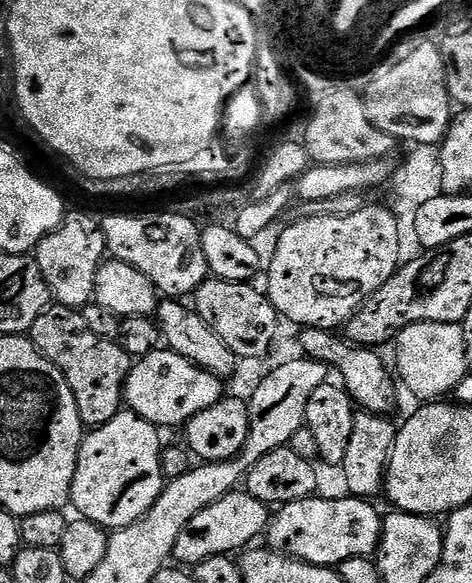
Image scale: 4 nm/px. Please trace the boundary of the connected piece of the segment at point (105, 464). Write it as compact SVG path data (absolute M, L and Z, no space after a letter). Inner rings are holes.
M121 409L110 421L91 428L80 445L78 465L72 482L70 503L73 508L76 506L75 514L105 529L125 527L142 518L164 492L166 474L164 463L160 460L160 435L161 432L153 423L138 417L130 409Z

